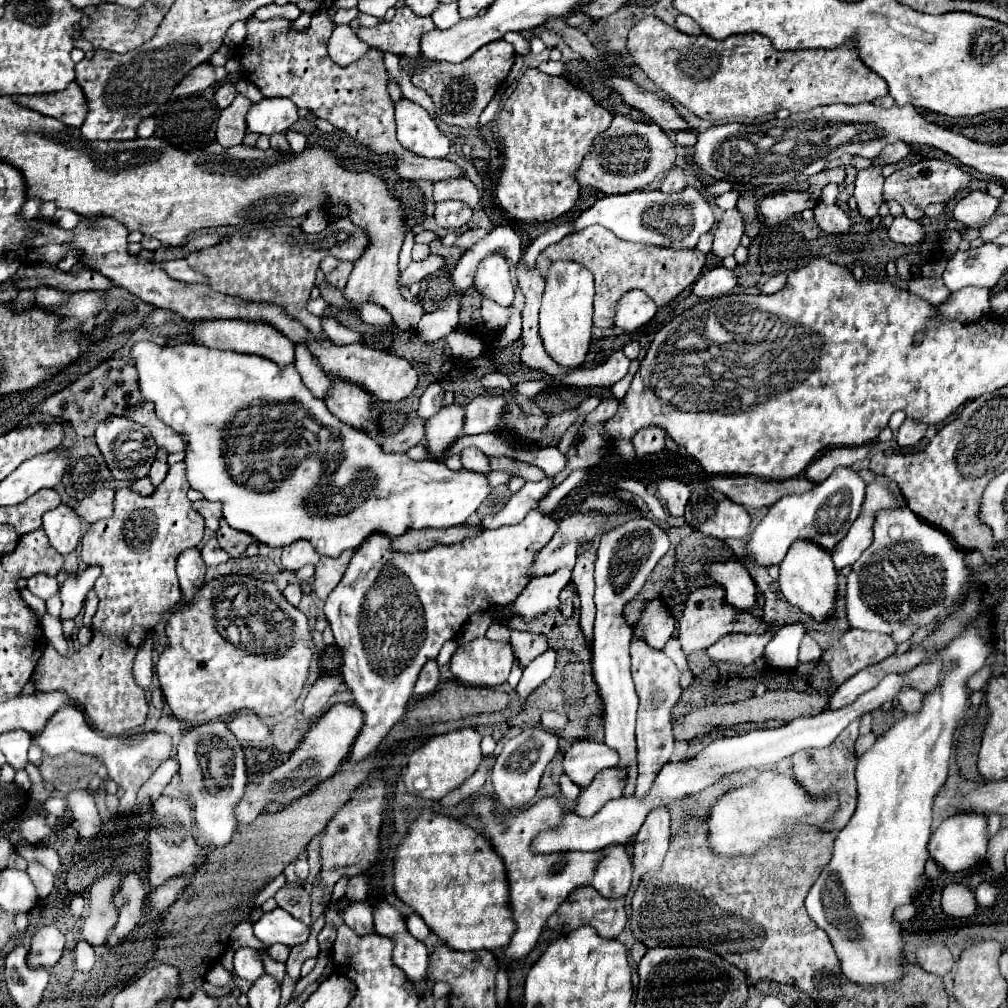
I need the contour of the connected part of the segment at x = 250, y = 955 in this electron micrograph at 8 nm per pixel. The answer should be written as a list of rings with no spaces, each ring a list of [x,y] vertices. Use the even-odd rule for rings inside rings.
[[[238,948],[234,952],[234,974],[248,982],[254,982],[260,974],[264,974],[262,960],[258,950],[254,948]]]

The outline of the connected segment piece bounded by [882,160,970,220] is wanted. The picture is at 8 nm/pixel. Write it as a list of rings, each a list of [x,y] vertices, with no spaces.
[[[922,160],[910,168],[904,170],[896,170],[894,174],[890,174],[884,182],[884,190],[882,196],[886,200],[894,200],[898,202],[906,216],[912,220],[920,220],[924,214],[924,208],[932,202],[946,202],[950,200],[958,190],[966,188],[970,182],[970,176],[966,172],[962,172],[958,166],[942,162],[942,160]]]

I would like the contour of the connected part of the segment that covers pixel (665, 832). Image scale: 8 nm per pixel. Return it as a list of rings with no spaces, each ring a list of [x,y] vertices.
[[[658,806],[646,816],[646,820],[636,836],[634,854],[632,854],[636,878],[642,878],[644,874],[660,868],[660,864],[668,852],[670,836],[672,836],[670,812],[668,812],[668,808]]]

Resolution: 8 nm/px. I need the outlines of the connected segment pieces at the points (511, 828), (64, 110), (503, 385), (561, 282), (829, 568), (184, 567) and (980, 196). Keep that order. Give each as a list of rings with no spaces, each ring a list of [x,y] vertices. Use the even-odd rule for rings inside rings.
[[[480,794],[478,800],[474,800],[474,814],[482,818],[484,834],[490,838],[496,852],[502,856],[506,866],[506,878],[508,878],[508,890],[510,890],[510,910],[512,918],[516,920],[516,932],[510,938],[510,944],[500,950],[500,956],[504,960],[520,960],[524,958],[538,942],[538,936],[548,920],[548,916],[560,906],[560,902],[578,886],[590,884],[592,870],[600,858],[598,852],[564,852],[564,854],[548,854],[548,856],[532,856],[528,852],[528,844],[536,832],[542,832],[544,828],[550,828],[560,820],[564,814],[564,808],[558,804],[556,798],[542,798],[534,806],[520,810],[512,816],[494,816],[494,800],[490,794]],[[564,856],[566,866],[560,874],[550,874],[552,864]]]
[[[70,82],[68,88],[60,92],[52,92],[48,96],[12,96],[14,102],[18,102],[22,108],[36,110],[44,116],[52,116],[66,126],[78,128],[80,122],[84,122],[86,116],[86,100],[84,92],[80,92],[78,84]]]
[[[502,372],[486,374],[486,376],[482,378],[482,384],[484,384],[484,388],[488,388],[488,390],[504,390],[504,392],[508,392],[508,390],[512,388],[508,376],[502,374]]]
[[[552,262],[546,274],[546,290],[540,304],[540,338],[552,360],[562,366],[578,368],[590,346],[594,278],[588,268],[576,262]]]
[[[796,540],[786,558],[780,562],[780,578],[778,578],[780,590],[784,594],[784,598],[804,610],[806,614],[812,614],[814,620],[824,622],[828,618],[828,614],[834,610],[834,598],[836,598],[836,568],[832,564],[830,554],[820,548],[816,542],[812,540]]]
[[[190,548],[178,556],[178,578],[180,578],[180,588],[184,592],[184,600],[192,600],[194,590],[200,584],[204,584],[204,572],[206,564],[198,548]]]
[[[970,192],[968,196],[964,196],[956,208],[954,208],[954,218],[958,222],[962,222],[968,228],[980,228],[984,226],[996,212],[1000,200],[990,196],[988,192]]]

